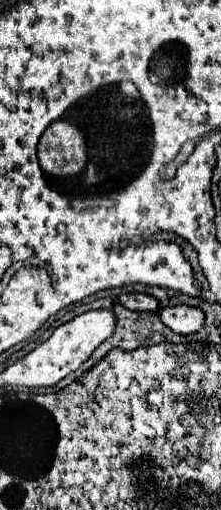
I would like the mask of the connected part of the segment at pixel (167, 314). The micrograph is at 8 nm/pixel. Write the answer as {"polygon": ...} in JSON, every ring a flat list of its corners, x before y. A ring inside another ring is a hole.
{"polygon":[[175,305,175,307,163,307,159,311,161,321,173,329,175,333,181,335,191,335,197,333,199,329,203,329,205,325,205,317,203,311,197,307,189,307,189,305]]}

